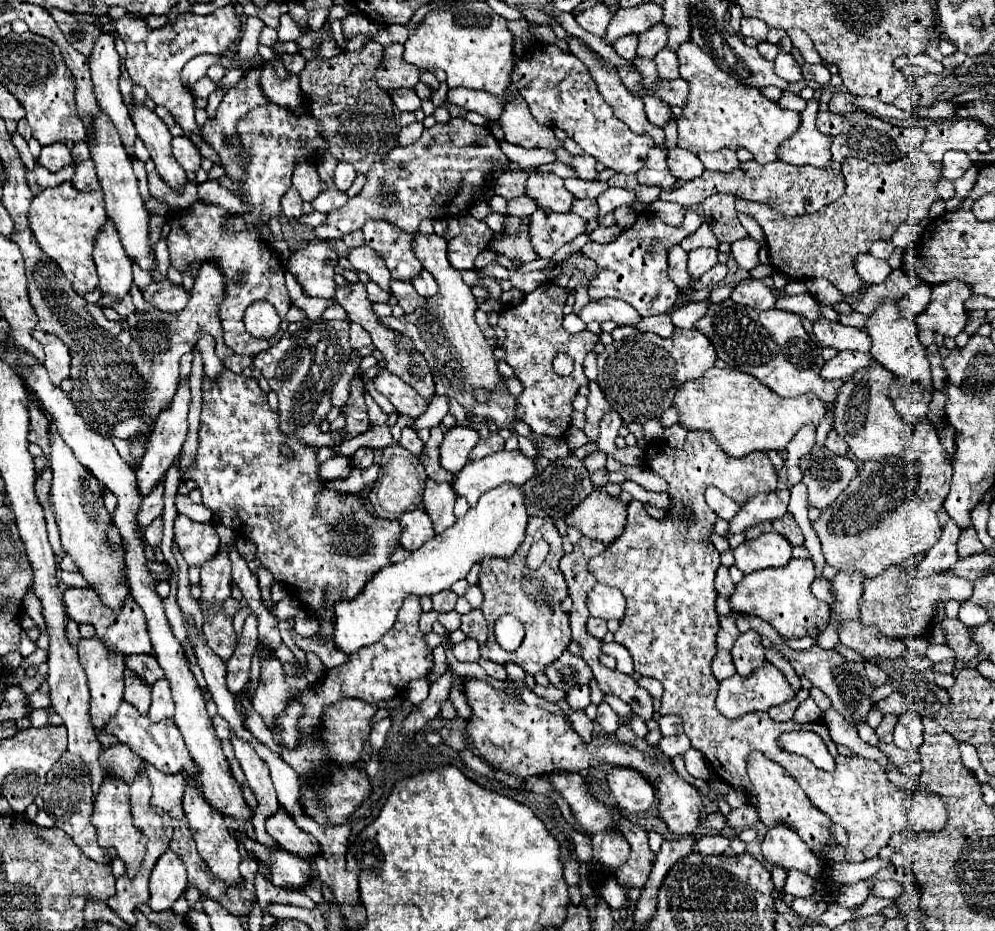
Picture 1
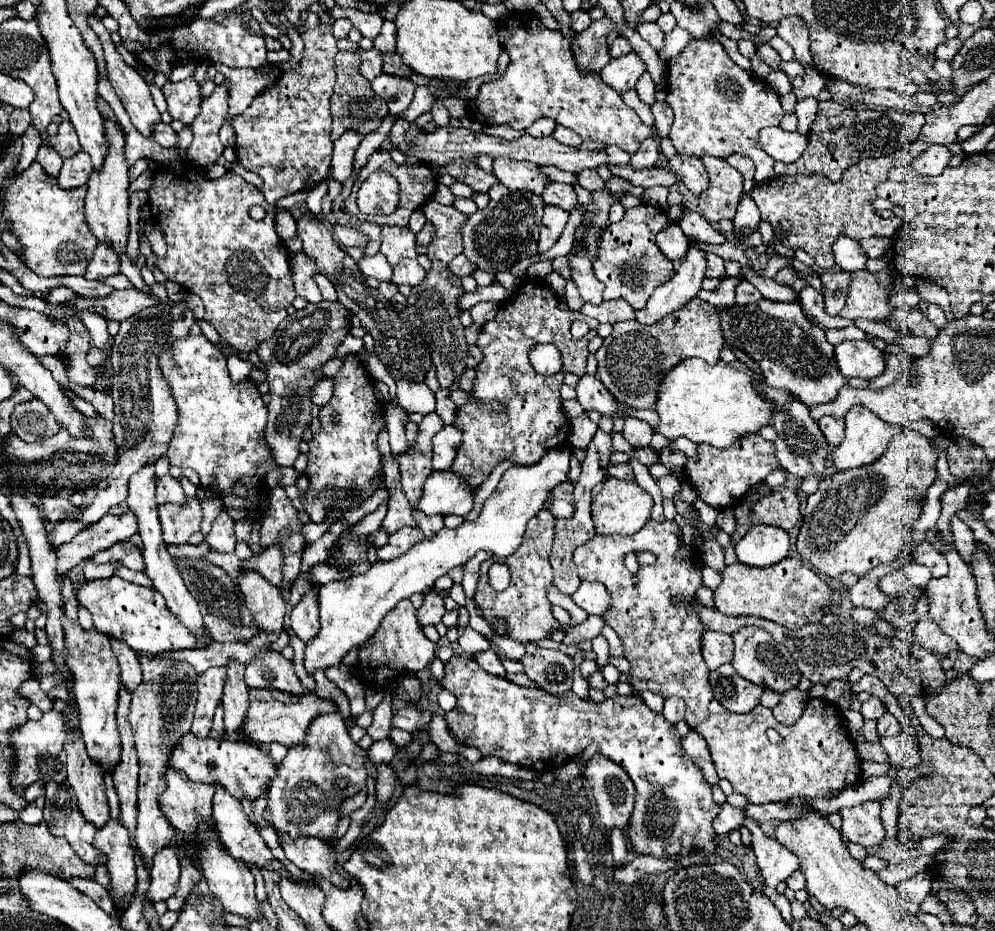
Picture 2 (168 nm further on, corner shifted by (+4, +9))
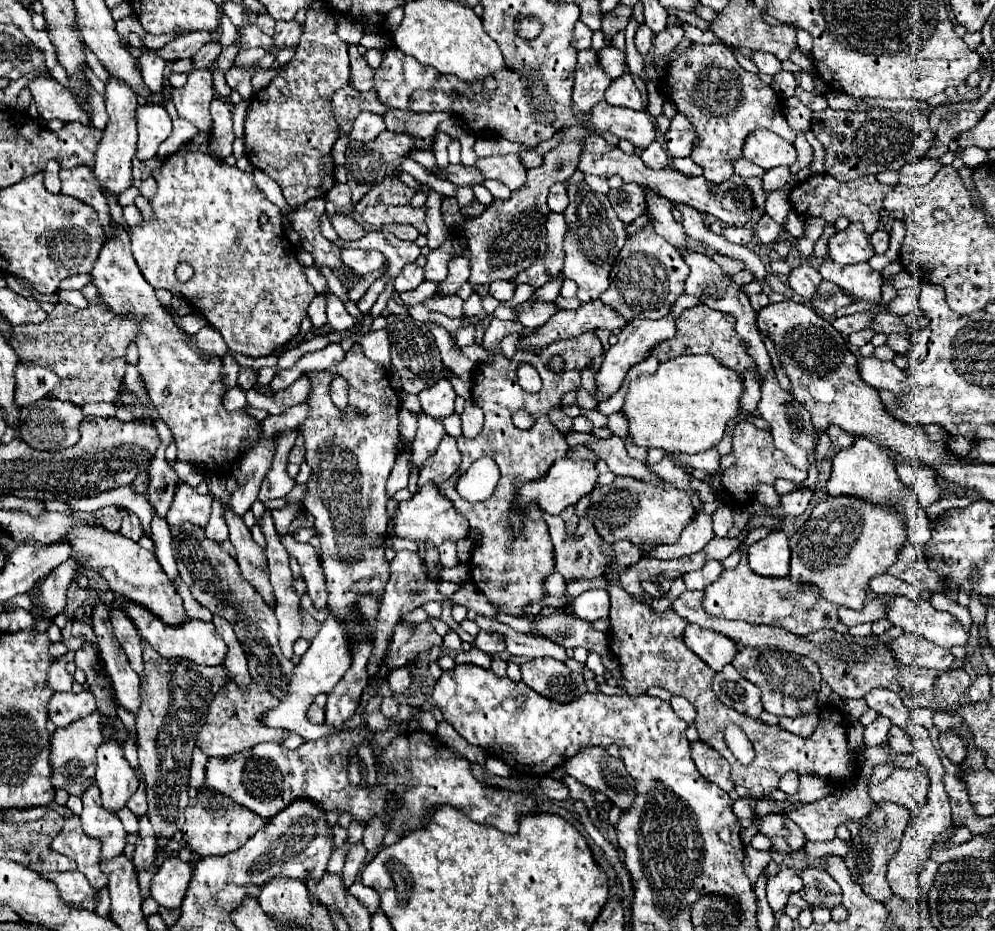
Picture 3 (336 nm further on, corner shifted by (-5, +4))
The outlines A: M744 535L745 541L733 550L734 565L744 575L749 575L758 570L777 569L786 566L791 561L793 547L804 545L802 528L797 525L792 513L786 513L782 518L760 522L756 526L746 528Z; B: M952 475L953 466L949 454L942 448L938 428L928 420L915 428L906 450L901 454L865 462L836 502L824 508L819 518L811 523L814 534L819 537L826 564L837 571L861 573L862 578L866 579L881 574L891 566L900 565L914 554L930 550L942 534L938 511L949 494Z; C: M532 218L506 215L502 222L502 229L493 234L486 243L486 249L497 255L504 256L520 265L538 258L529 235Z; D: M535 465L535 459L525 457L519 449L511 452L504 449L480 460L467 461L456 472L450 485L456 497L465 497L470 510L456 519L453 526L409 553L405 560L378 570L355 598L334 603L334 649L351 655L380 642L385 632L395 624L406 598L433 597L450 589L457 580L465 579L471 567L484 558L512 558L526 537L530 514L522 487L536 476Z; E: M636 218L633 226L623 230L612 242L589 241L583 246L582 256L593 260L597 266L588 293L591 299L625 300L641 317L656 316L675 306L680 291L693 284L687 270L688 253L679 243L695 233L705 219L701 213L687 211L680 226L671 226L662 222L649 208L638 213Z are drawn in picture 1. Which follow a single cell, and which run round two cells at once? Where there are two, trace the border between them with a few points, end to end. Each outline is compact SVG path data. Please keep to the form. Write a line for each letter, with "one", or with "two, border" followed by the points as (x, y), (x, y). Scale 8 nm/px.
A: two, border (745, 539), (754, 538), (766, 531), (774, 531), (780, 533), (793, 546)
B: one
C: one
D: two, border (521, 487), (514, 483), (501, 483), (495, 488), (489, 489), (470, 508)
E: two, border (678, 244), (674, 243), (668, 249), (666, 264), (668, 277), (680, 290)

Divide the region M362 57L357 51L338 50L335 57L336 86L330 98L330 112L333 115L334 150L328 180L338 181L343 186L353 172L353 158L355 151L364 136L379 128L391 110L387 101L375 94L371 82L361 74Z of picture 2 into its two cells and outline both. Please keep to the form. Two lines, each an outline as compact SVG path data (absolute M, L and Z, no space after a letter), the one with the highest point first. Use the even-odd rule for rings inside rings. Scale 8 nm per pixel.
M338 50L335 57L336 86L330 98L330 112L333 115L333 133L331 139L336 141L349 130L356 130L361 136L379 128L391 110L387 101L375 94L371 82L361 74L362 57L357 51Z
M349 130L343 133L340 139L334 141L334 150L328 180L338 181L343 186L353 172L353 158L355 151L359 148L363 136L356 130Z

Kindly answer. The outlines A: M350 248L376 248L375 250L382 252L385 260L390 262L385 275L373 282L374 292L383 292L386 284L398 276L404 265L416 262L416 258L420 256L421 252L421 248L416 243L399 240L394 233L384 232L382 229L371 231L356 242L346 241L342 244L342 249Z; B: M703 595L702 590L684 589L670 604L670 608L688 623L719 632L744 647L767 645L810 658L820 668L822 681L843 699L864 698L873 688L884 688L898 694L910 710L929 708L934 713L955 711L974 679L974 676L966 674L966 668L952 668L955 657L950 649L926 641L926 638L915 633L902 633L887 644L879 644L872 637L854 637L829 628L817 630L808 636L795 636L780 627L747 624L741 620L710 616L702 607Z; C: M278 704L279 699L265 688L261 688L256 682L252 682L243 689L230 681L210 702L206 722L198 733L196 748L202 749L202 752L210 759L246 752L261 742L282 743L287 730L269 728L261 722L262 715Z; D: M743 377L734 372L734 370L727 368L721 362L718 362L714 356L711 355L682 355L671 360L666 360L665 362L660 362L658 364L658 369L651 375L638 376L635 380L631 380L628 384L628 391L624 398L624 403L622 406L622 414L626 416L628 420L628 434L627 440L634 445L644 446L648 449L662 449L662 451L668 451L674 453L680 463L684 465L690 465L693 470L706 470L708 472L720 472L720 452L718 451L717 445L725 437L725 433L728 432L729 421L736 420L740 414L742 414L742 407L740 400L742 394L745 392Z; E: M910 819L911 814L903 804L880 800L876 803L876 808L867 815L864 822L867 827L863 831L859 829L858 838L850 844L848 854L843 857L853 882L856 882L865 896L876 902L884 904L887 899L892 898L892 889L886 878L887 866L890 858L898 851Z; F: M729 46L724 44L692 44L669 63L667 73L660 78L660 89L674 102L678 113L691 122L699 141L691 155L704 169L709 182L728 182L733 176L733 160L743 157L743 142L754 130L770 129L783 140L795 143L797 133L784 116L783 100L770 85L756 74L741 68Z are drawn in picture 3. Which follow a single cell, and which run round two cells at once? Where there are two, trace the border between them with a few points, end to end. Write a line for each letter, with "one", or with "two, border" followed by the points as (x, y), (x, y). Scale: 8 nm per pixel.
A: one
B: two, border (887, 644), (889, 651), (902, 664), (938, 670), (951, 668)
C: one
D: two, border (716, 445), (714, 444), (704, 451), (693, 454), (682, 451), (674, 453)
E: one
F: one

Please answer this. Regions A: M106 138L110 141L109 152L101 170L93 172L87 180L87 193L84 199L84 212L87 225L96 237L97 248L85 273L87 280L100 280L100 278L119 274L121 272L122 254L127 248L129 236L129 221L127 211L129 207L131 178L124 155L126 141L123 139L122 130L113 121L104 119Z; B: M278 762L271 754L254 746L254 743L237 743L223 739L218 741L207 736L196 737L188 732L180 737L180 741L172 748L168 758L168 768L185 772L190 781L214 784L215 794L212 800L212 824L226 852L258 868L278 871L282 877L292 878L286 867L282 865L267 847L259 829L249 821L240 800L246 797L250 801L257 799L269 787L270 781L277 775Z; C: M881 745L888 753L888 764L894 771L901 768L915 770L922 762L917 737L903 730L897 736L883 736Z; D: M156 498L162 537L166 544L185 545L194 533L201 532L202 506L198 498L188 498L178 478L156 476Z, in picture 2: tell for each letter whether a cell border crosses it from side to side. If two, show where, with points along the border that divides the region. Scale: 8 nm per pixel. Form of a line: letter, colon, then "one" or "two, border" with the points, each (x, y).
A: two, border (98, 243), (104, 242), (120, 257)
B: two, border (214, 784), (221, 783), (239, 800)
C: one
D: two, border (188, 498), (180, 504), (167, 502), (158, 506)

